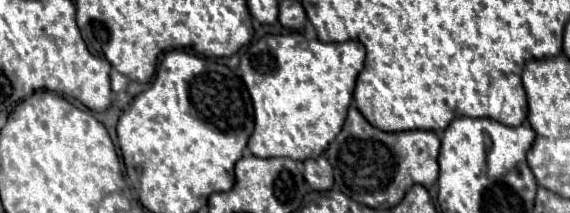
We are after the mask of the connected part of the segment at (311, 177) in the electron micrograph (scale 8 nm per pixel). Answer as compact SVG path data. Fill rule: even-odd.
M325 156L309 158L303 162L303 176L313 190L329 190L333 186L333 170Z

